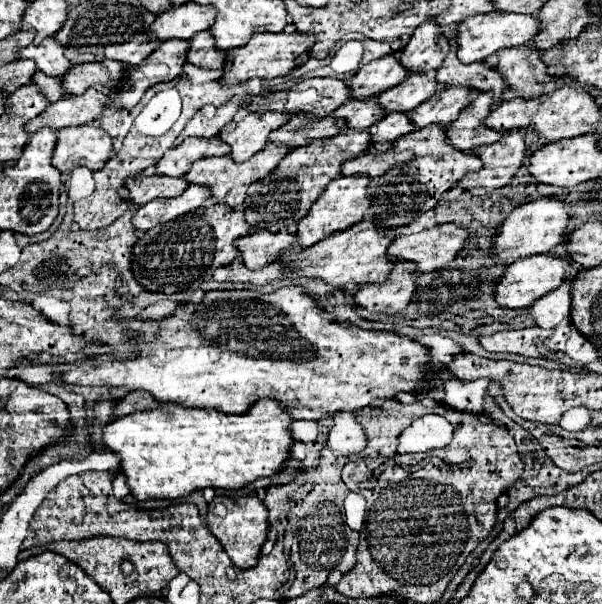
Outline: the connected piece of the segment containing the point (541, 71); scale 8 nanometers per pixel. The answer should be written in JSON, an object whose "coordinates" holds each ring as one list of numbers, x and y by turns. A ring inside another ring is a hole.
{"coordinates":[[530,44,500,50,496,70,502,72,508,88,516,90,518,96,538,96,546,82,556,80,548,74,542,50,536,50]]}

